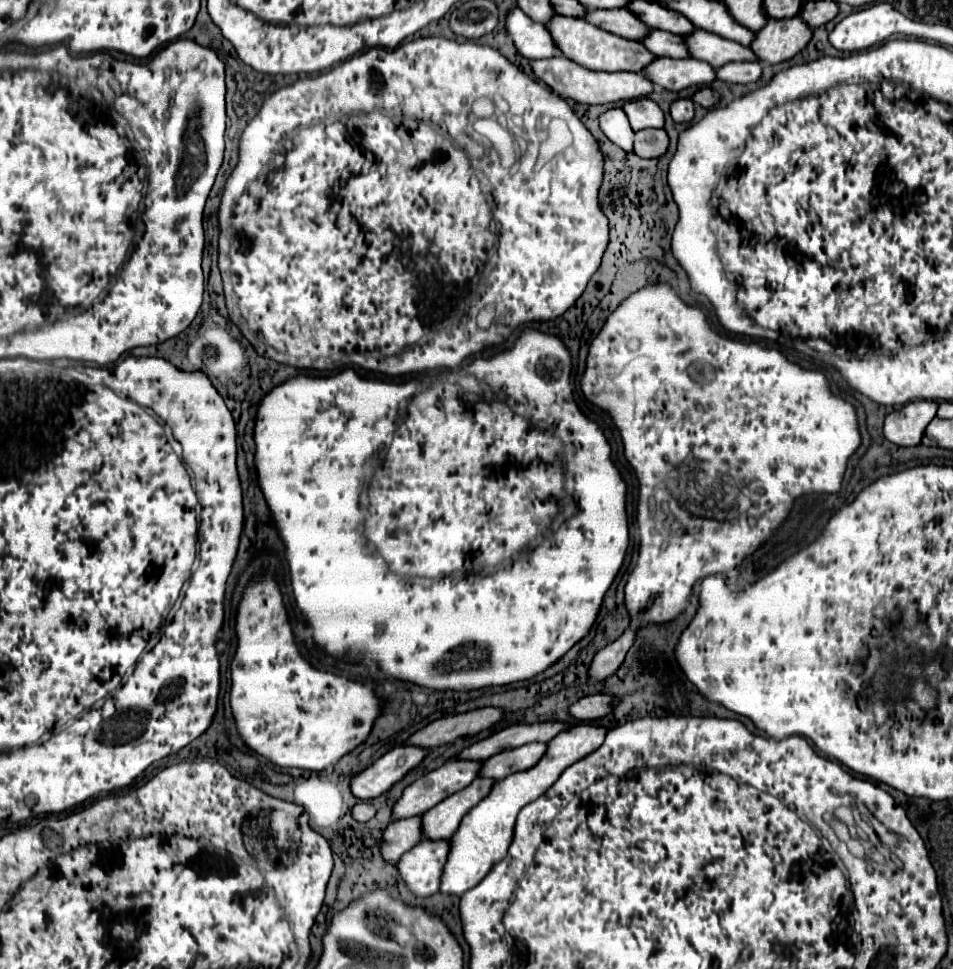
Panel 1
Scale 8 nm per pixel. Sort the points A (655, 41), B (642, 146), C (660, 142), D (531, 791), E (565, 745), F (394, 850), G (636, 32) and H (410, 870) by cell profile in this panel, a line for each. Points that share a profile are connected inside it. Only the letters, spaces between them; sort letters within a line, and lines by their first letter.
A
B C
D E
F
G
H

